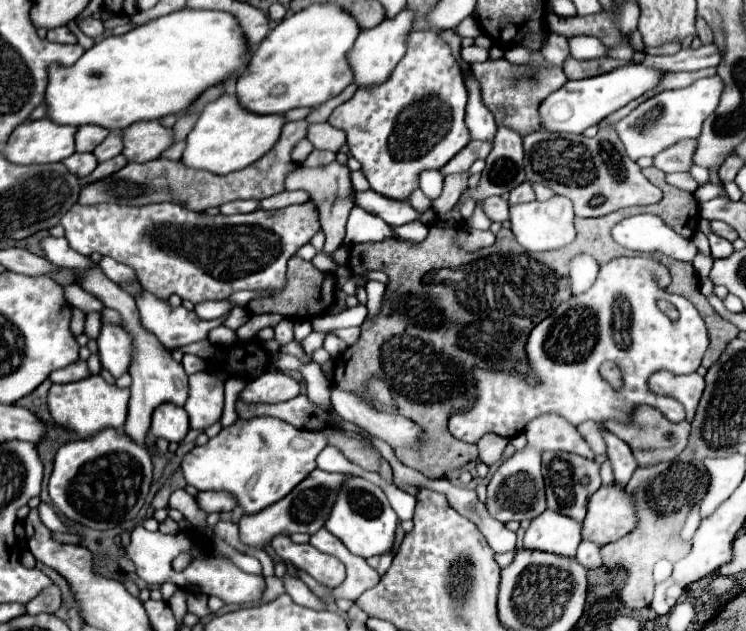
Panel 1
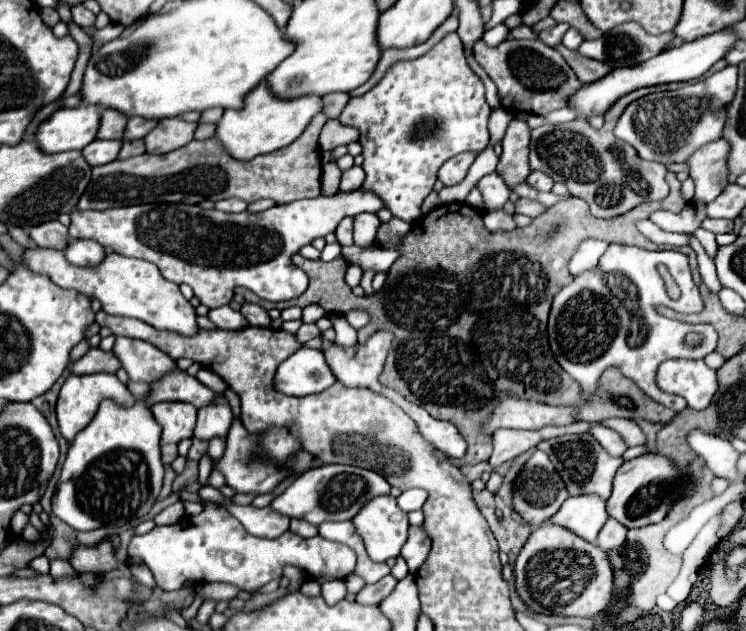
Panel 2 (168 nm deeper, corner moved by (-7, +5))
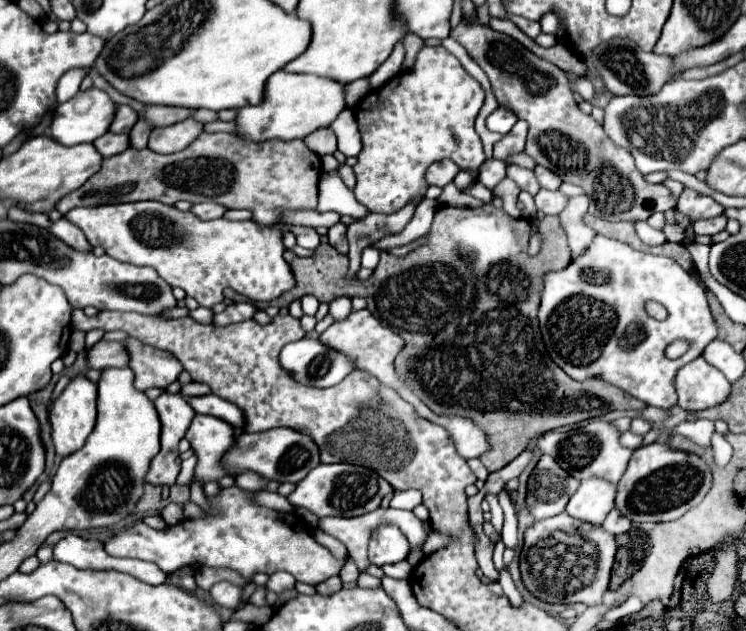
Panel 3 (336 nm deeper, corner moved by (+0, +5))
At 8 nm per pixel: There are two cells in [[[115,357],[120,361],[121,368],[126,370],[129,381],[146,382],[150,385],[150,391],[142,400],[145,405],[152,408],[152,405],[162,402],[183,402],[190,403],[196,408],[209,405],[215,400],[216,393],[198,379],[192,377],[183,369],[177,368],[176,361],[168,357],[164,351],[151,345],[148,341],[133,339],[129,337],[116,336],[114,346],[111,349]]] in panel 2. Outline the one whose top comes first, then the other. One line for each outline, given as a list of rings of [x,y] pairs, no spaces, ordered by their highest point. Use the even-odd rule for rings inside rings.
[[[116,336],[111,353],[126,370],[129,381],[153,383],[168,371],[177,369],[176,361],[164,351],[140,339]]]
[[[180,368],[168,371],[149,385],[150,391],[140,399],[149,408],[162,402],[190,403],[190,405],[200,408],[209,405],[216,397],[216,393],[200,383],[196,376],[192,377]]]

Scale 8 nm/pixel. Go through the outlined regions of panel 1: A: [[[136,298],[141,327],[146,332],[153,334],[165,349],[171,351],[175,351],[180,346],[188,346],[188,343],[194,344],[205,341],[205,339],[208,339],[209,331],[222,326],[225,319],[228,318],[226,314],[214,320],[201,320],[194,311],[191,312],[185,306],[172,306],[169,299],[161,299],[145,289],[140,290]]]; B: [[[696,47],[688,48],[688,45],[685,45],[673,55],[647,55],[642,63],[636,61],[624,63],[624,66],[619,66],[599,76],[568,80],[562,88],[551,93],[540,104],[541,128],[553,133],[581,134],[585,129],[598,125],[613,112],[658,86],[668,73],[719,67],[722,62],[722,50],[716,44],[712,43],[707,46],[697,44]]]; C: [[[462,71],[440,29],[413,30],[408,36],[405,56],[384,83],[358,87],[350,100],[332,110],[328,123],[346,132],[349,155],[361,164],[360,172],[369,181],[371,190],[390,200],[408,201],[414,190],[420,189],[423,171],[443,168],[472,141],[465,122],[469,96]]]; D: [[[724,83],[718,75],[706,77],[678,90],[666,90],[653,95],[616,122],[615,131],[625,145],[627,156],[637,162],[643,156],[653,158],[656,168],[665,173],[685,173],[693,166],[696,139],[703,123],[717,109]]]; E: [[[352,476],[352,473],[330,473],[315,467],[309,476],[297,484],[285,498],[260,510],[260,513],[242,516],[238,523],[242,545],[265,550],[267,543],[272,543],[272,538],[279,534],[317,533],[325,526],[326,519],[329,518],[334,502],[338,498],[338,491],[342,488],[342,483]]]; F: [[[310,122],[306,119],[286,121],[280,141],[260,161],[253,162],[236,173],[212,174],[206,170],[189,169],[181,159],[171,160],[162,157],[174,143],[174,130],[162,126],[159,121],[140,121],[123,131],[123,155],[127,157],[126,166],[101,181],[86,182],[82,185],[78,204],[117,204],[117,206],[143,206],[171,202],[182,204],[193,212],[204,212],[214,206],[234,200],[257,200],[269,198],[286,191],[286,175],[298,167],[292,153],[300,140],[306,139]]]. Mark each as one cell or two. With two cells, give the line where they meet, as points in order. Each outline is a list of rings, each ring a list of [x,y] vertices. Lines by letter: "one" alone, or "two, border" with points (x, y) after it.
A: one
B: two, border (642, 63), (653, 65), (668, 72)
C: one
D: two, border (695, 140), (679, 140), (662, 149), (653, 158)
E: one
F: two, border (161, 157), (144, 162), (128, 162)

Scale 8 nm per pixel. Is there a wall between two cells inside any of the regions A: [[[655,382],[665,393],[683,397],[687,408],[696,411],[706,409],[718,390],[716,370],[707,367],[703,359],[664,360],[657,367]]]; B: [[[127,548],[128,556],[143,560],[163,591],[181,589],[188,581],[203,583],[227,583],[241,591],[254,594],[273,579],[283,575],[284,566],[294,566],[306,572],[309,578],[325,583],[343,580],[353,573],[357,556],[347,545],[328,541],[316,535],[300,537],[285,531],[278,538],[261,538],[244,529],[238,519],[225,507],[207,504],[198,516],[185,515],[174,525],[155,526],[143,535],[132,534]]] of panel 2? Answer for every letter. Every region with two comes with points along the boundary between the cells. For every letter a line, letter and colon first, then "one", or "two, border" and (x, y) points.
A: one
B: one

